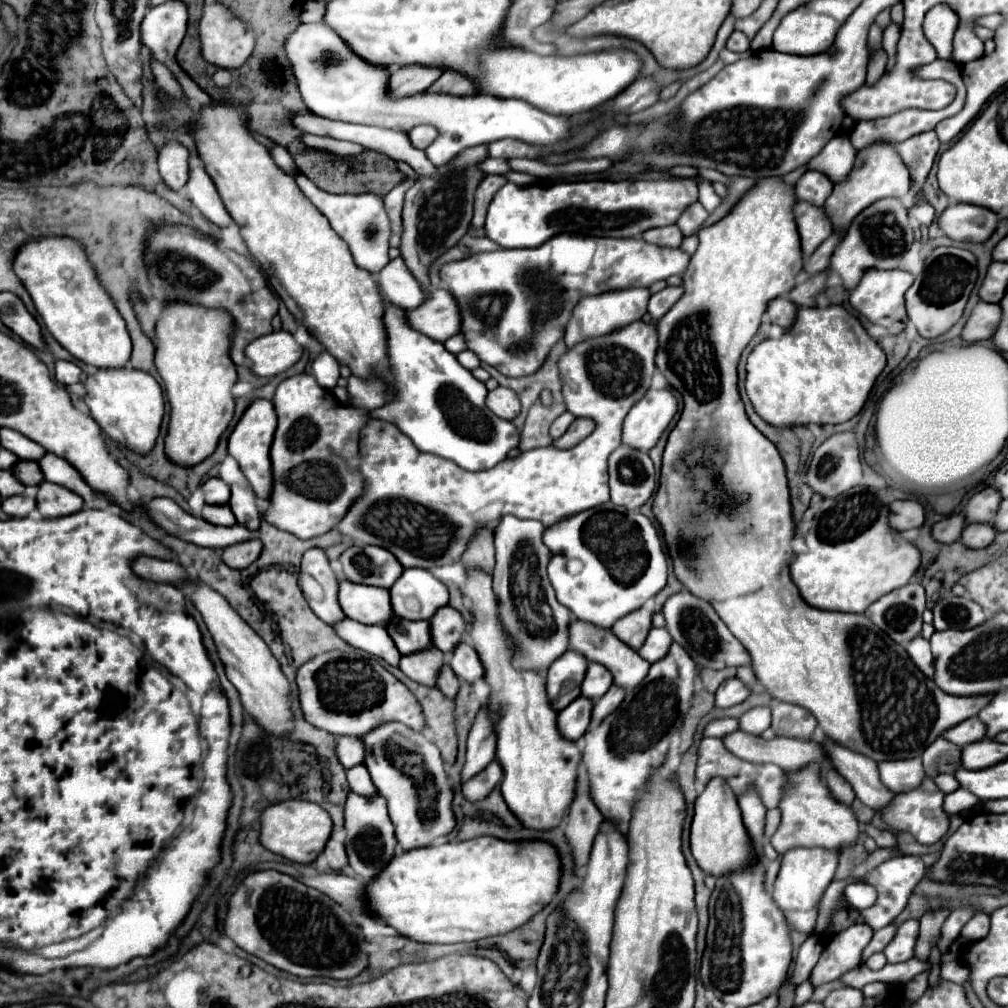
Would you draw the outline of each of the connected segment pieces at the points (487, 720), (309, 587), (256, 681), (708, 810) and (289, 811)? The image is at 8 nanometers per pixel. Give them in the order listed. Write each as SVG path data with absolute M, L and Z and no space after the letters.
M485 708L479 710L477 720L469 732L467 740L467 760L461 770L461 784L485 770L485 766L495 758L495 738L493 738L495 716Z
M311 548L301 560L299 586L309 602L311 610L329 626L337 618L345 618L337 602L337 576L333 574L329 560L321 548Z
M191 578L181 586L177 584L177 588L185 590L185 596L193 602L193 606L203 616L203 622L217 648L217 656L225 666L225 674L241 696L245 714L255 718L255 722L261 724L263 730L269 734L285 736L287 732L291 732L293 724L289 712L289 682L283 676L279 662L265 646L263 638L229 606L229 602L219 592L203 584L199 578Z
M711 778L695 800L695 814L691 820L691 852L703 872L713 876L747 866L753 860L753 844L751 838L747 838L747 830L737 806L737 796L723 778Z
M285 800L279 804L271 804L261 814L259 842L267 850L271 850L287 860L309 864L317 858L319 852L323 852L323 848L331 836L331 830L333 830L333 822L331 822L329 814L325 814L325 810L321 810L319 804L313 804L307 800Z

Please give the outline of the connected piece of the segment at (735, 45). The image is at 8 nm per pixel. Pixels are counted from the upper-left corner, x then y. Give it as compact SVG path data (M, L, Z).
M735 30L735 32L729 36L729 40L727 40L727 48L729 48L731 52L747 52L747 50L751 48L751 40L749 40L743 32Z

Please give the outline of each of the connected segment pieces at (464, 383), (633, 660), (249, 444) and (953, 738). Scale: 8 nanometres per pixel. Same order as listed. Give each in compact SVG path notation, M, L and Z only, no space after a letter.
M389 306L383 318L387 326L393 398L389 404L370 411L370 417L393 422L419 450L453 460L465 470L489 470L503 462L519 446L519 430L485 406L483 390L487 388L483 382L475 380L441 342L429 342L421 334L413 334L401 314L403 310Z
M583 620L569 622L569 646L575 652L583 654L587 660L595 660L595 662L601 662L603 666L607 666L611 670L613 682L617 686L627 686L627 688L637 686L645 678L645 674L649 672L649 666L651 666L633 648L629 648L625 642L621 642L609 628L601 628L591 622L583 622Z
M259 398L249 404L249 408L243 412L241 420L237 422L235 430L229 436L229 454L237 460L237 464L241 466L241 472L249 480L251 488L263 500L269 498L269 486L273 486L271 470L269 470L269 446L271 446L275 428L277 428L277 414L275 414L273 402Z
M973 716L973 718L967 718L967 720L951 726L951 728L945 730L941 736L943 736L945 740L953 742L955 746L963 748L963 746L967 746L969 742L977 742L977 740L985 738L985 724L979 722L979 718Z

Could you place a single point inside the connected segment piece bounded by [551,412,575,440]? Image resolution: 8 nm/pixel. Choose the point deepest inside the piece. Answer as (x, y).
(564, 421)

